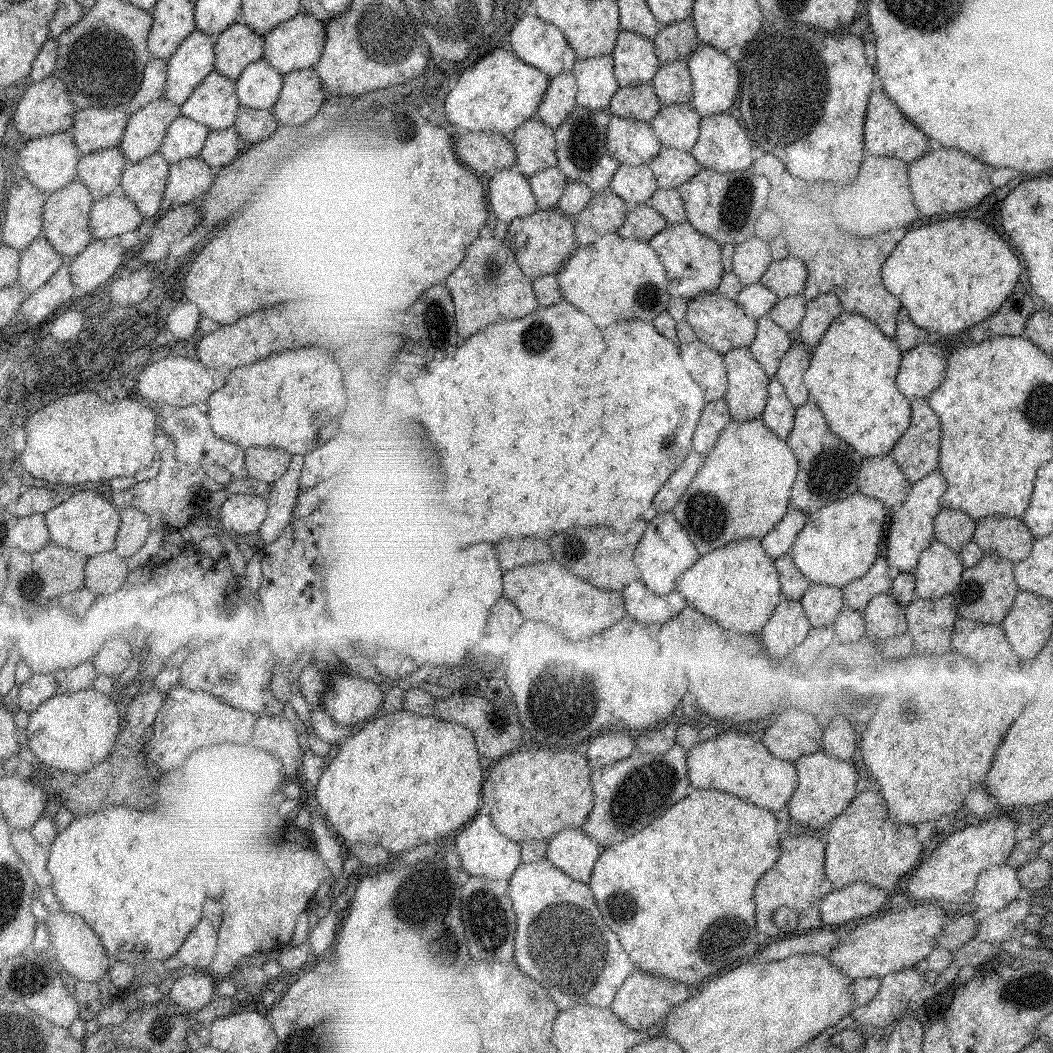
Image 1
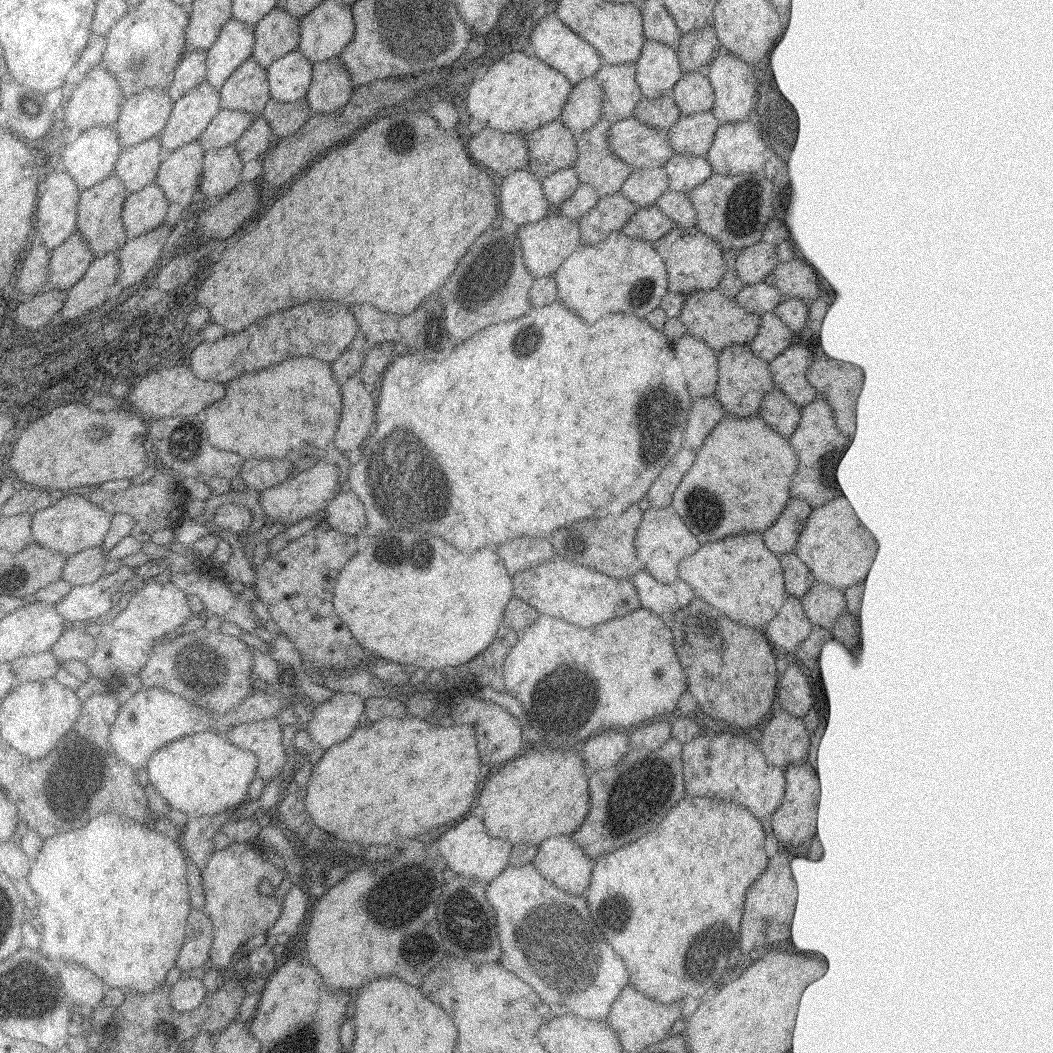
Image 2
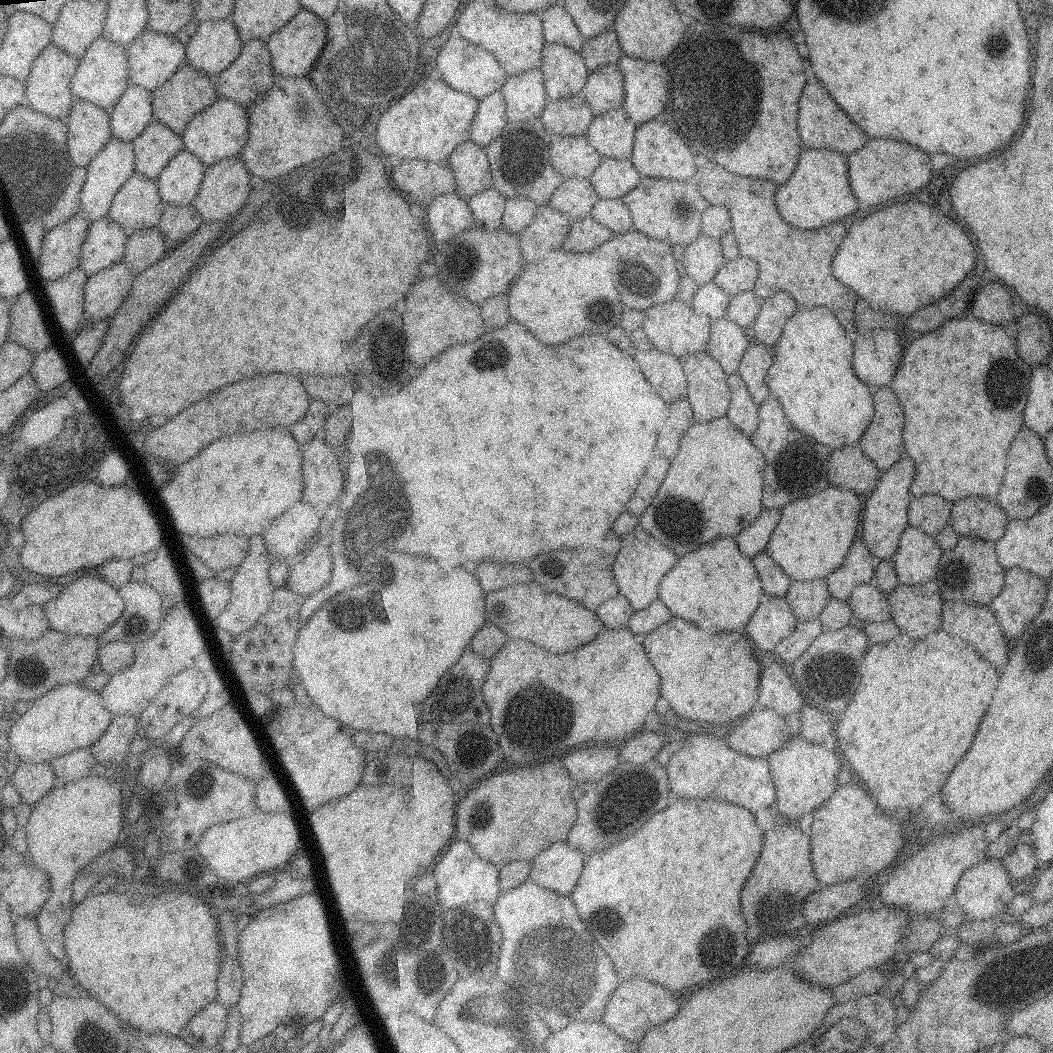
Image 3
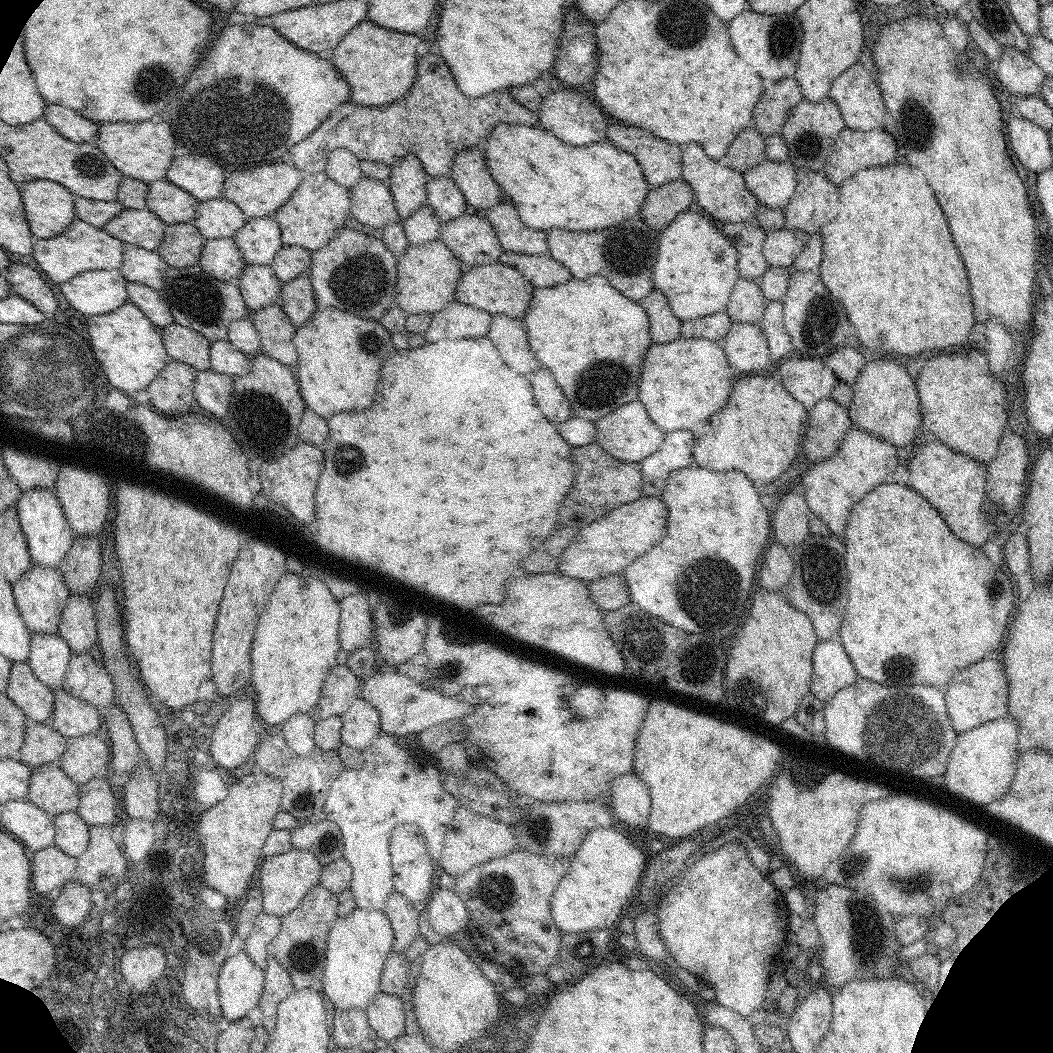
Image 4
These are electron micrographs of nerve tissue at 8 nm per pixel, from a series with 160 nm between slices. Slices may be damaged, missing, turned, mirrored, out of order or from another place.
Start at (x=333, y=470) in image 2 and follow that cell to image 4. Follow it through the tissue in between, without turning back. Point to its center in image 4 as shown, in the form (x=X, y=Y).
(x=355, y=627)

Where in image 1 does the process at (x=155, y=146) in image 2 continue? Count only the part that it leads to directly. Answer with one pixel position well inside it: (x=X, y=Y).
(x=103, y=171)

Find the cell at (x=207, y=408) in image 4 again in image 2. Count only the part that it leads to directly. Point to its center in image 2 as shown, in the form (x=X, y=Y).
(x=520, y=197)

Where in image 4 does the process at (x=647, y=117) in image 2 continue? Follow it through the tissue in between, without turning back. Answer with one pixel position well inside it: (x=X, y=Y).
(x=183, y=245)

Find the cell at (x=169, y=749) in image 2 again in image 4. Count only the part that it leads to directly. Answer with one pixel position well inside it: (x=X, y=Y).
(x=608, y=868)

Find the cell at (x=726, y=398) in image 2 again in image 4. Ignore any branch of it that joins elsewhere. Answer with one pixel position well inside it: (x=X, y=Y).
(x=501, y=289)

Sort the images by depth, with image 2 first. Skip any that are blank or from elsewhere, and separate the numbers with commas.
2, 1, 3, 4

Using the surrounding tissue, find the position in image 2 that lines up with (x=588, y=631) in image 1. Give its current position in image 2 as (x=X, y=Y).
(x=604, y=615)

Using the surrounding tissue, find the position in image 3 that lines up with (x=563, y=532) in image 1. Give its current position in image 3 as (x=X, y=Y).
(x=537, y=555)

